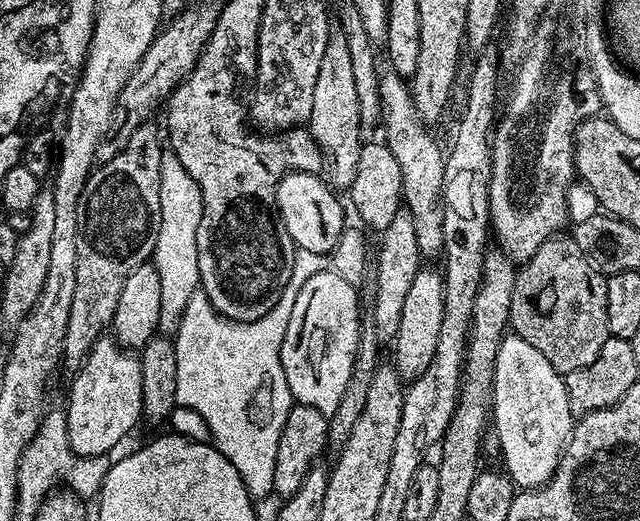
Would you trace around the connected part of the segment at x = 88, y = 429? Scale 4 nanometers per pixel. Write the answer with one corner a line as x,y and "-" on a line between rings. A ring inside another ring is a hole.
103,335
92,345
83,366
71,381
71,402
67,405
66,444
79,457
101,457
110,454
131,433
131,428
143,417
141,399
141,363
130,349
124,349
114,336

